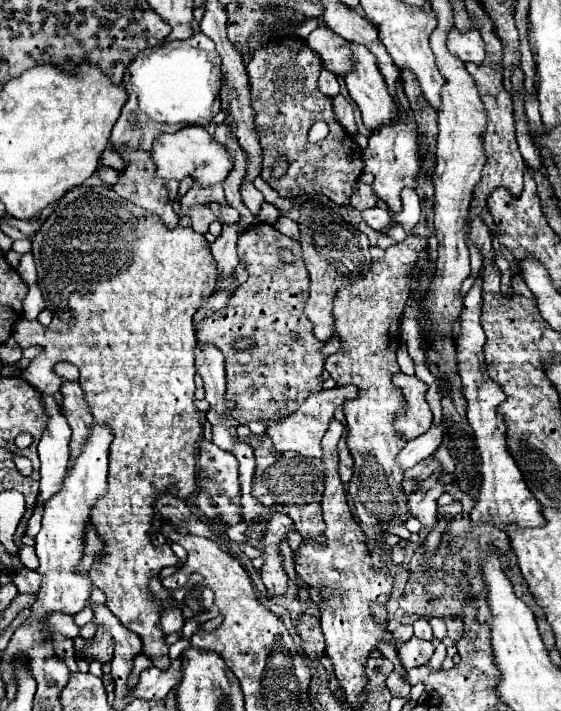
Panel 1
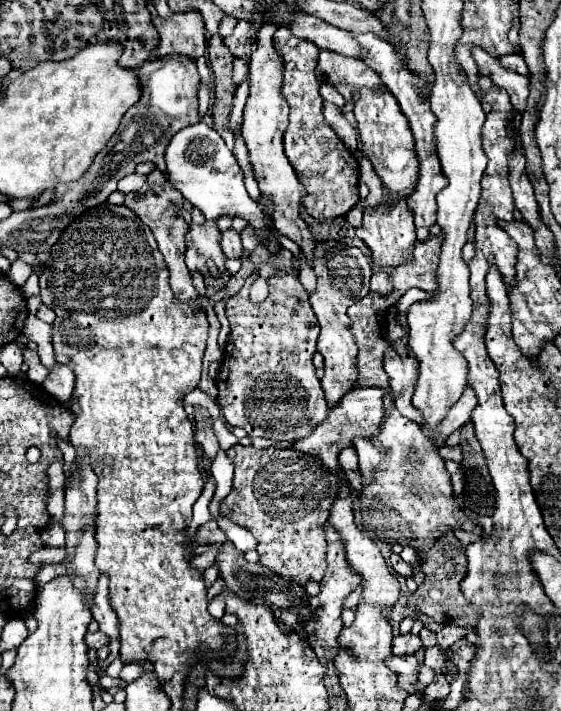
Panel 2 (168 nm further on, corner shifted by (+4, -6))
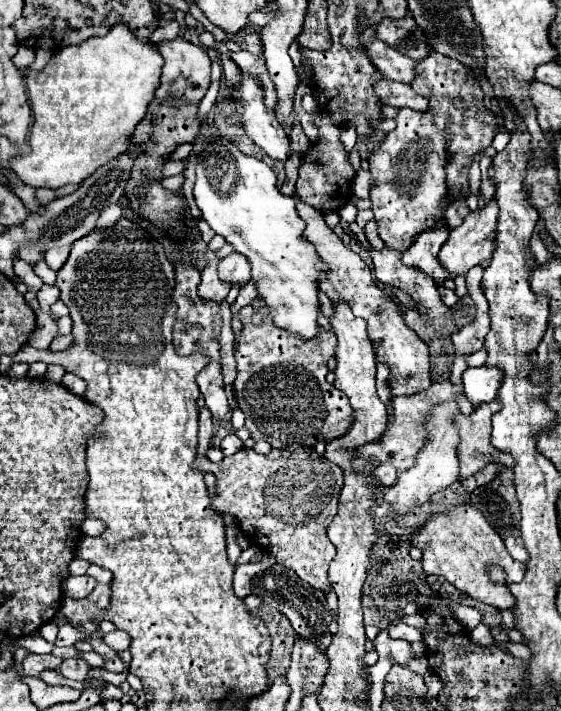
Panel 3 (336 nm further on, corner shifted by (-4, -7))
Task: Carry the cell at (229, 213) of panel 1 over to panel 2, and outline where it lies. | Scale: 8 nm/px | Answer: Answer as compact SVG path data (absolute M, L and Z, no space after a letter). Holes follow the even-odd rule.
M233 229L225 231L225 233L221 235L221 249L223 249L225 257L239 259L239 257L241 257L241 253L243 253L243 245L241 245L239 233L235 233Z

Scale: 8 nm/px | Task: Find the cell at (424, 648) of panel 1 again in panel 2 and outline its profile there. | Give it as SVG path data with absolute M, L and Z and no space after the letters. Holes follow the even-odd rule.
M399 633L399 635L393 637L393 655L417 653L421 647L423 647L423 641L413 633L407 633L407 635Z

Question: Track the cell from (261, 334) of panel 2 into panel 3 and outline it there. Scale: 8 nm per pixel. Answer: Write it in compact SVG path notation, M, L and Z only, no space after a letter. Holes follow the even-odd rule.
M257 296L255 302L239 314L243 330L235 352L237 378L233 390L237 404L245 414L245 426L249 428L251 438L265 440L273 448L297 450L311 448L319 440L327 442L341 436L341 432L349 428L349 420L353 420L353 410L349 408L349 400L345 400L345 396L325 380L327 362L337 348L333 332L319 326L315 338L303 340L301 336L279 328L271 318L269 308L265 324L251 324L249 318L253 308L265 306L263 298Z

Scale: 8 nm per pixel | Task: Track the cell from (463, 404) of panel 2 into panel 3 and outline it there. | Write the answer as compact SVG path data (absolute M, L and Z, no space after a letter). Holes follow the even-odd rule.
M467 368L463 372L463 388L465 396L473 406L487 404L495 400L497 384L501 384L501 374L495 368Z

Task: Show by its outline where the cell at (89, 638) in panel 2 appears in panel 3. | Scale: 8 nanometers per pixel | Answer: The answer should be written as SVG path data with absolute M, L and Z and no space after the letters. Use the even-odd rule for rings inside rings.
M121 630L103 634L103 642L105 642L107 646L111 646L115 652L123 652L123 650L127 650L129 644L131 644L129 634L127 634L127 632L121 632Z

